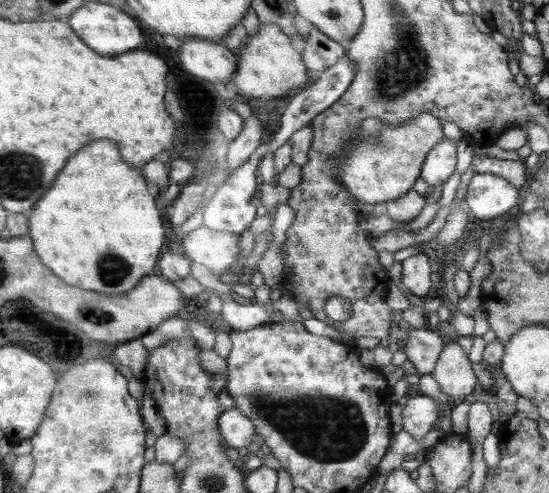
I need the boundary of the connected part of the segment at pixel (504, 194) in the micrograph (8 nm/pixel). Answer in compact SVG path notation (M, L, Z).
M475 173L470 180L466 193L467 209L475 222L491 222L491 218L497 218L501 214L512 214L517 210L519 192L511 182L494 175L493 173Z

